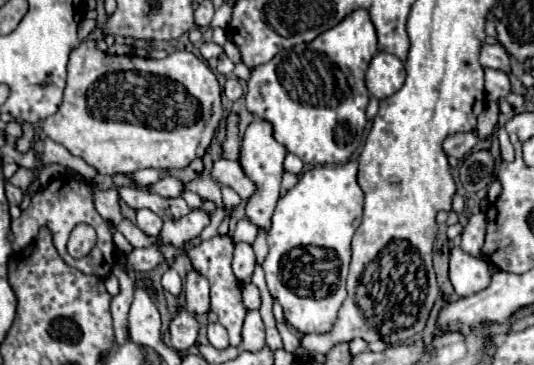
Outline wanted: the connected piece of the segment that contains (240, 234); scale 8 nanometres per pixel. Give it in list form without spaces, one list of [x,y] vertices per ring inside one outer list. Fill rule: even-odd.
[[[246,217],[242,219],[242,221],[238,221],[238,225],[236,225],[236,229],[234,229],[234,235],[232,235],[232,239],[236,241],[236,243],[254,243],[254,239],[256,239],[256,235],[258,235],[258,229],[256,229],[256,225],[252,225]]]

